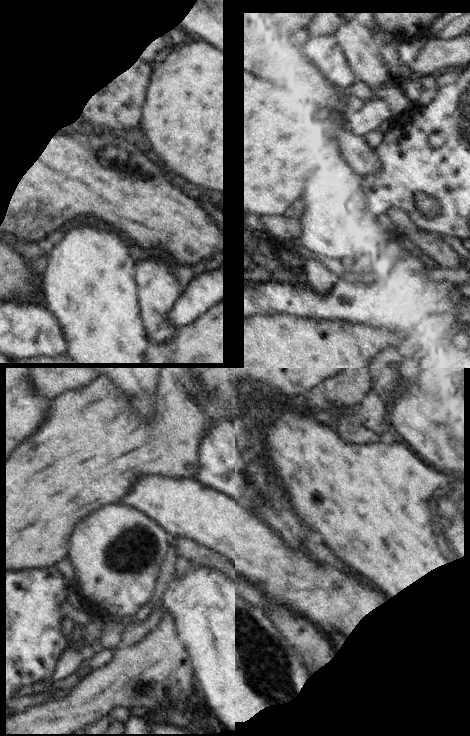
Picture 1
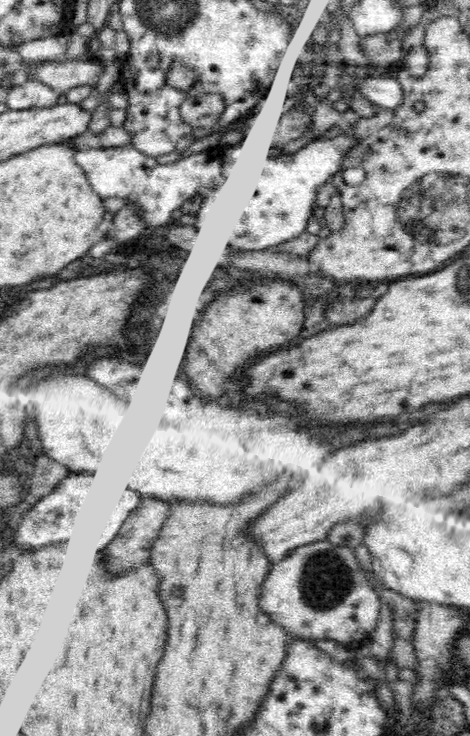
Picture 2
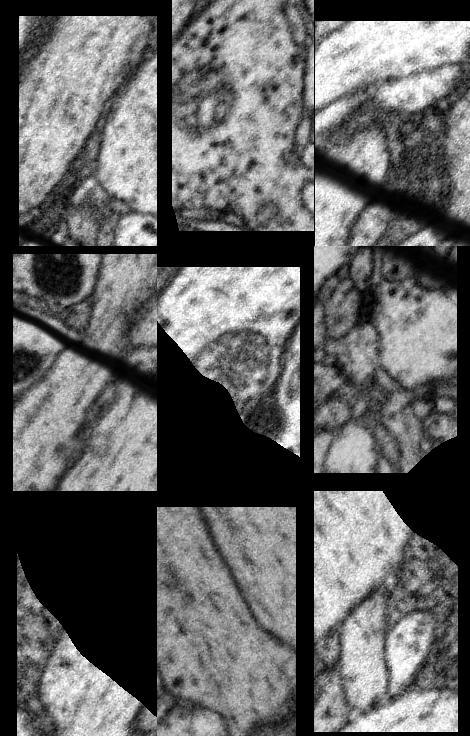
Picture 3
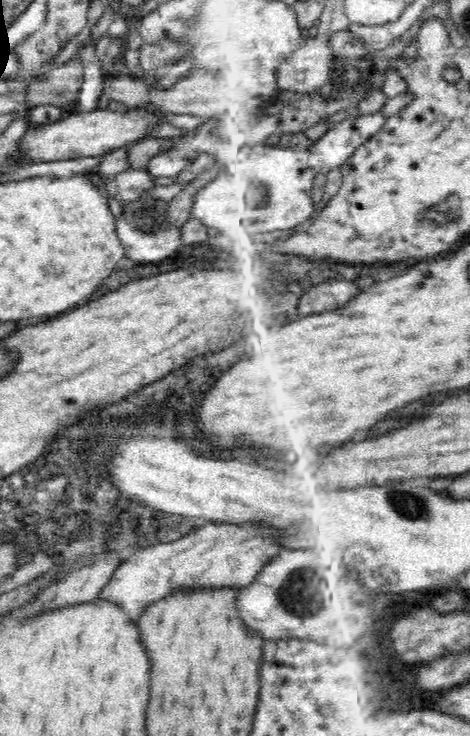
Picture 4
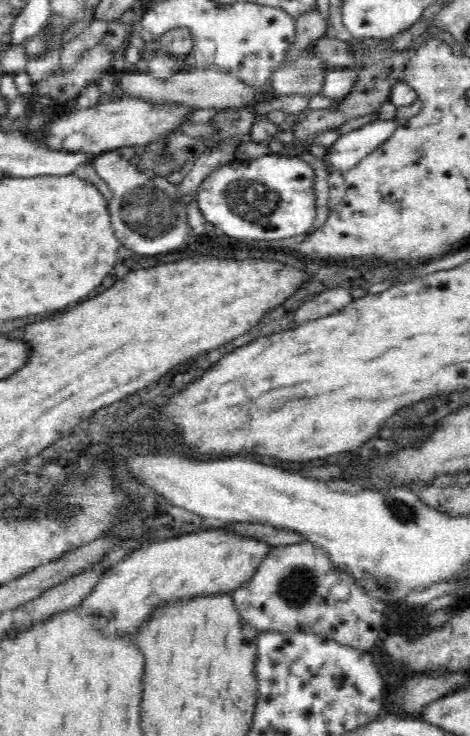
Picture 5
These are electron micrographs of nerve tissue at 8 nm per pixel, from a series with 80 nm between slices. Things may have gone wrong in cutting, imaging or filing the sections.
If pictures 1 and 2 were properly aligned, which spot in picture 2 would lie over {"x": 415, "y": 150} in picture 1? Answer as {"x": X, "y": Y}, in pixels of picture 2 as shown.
{"x": 150, "y": 83}

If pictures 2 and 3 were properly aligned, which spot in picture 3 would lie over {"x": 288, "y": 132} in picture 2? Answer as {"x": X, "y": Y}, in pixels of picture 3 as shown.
{"x": 343, "y": 296}

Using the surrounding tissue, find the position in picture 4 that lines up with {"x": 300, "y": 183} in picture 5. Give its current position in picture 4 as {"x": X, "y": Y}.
{"x": 298, "y": 175}

